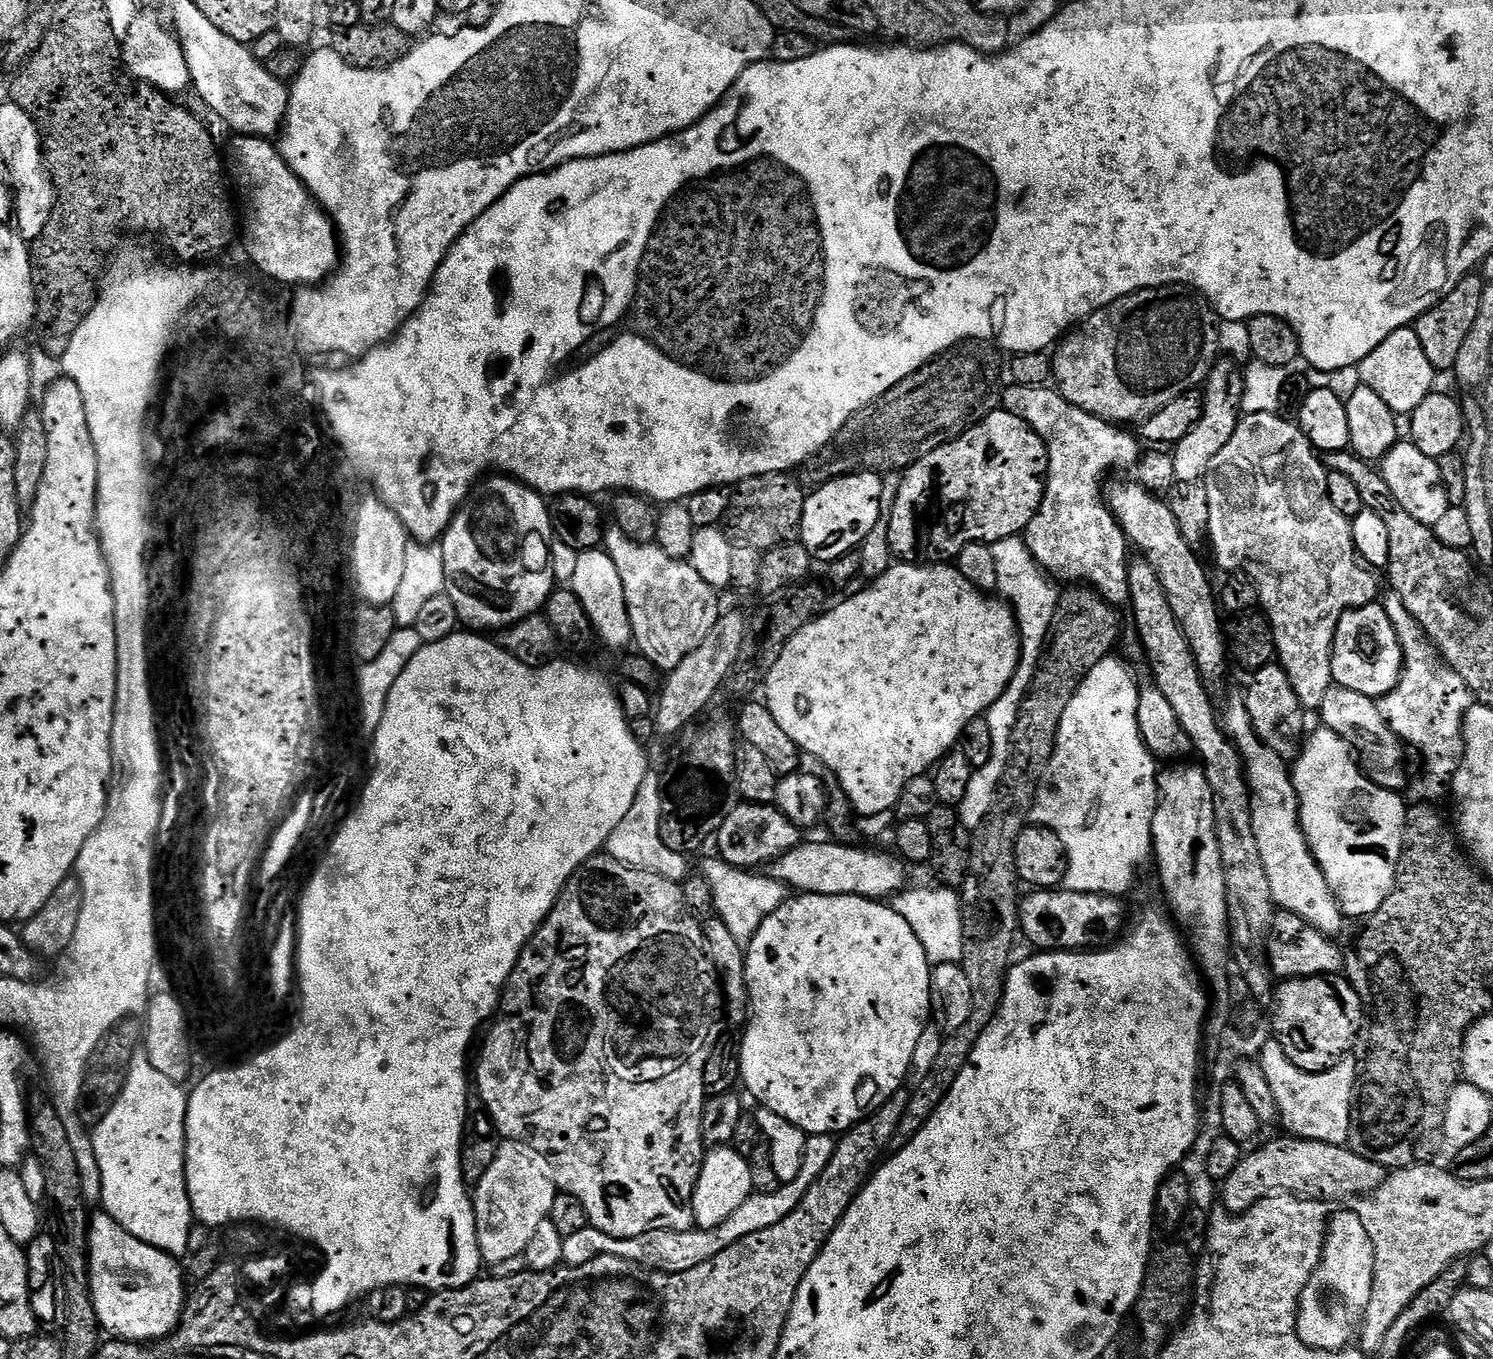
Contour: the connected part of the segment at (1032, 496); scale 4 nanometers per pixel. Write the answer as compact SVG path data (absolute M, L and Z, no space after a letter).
M997 410L989 414L986 419L978 424L973 424L967 428L956 440L951 440L948 444L938 446L938 450L930 450L926 458L914 462L909 468L905 468L898 486L898 498L894 498L894 510L890 514L890 546L893 557L897 561L905 564L943 564L955 561L956 555L967 546L967 544L985 543L991 546L996 540L1020 536L1028 523L1034 518L1038 506L1044 497L1044 485L1048 478L1048 451L1042 442L1042 438L1022 418L1014 414Z

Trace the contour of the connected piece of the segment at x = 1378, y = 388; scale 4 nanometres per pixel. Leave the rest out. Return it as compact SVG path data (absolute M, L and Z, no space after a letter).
M1413 327L1399 328L1388 335L1382 342L1363 359L1356 367L1359 383L1376 392L1389 408L1398 416L1410 416L1414 409L1426 399L1436 384L1437 369L1423 353L1422 344Z

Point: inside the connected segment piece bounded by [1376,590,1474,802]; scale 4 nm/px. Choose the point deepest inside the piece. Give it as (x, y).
(1427, 709)

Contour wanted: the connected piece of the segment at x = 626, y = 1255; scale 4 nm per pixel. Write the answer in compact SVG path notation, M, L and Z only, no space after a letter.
M808 1136L806 1150L802 1158L802 1170L794 1182L781 1184L777 1192L756 1192L748 1196L730 1218L726 1218L716 1228L696 1228L690 1232L675 1232L674 1230L650 1230L634 1238L614 1238L602 1230L586 1227L578 1234L564 1238L562 1246L562 1261L567 1267L582 1266L582 1262L590 1262L599 1256L613 1256L628 1260L632 1264L640 1264L643 1268L651 1268L653 1272L685 1272L694 1270L694 1266L702 1266L702 1262L710 1262L722 1250L726 1250L734 1242L746 1238L750 1234L758 1234L758 1230L766 1230L766 1226L774 1226L786 1218L802 1202L806 1190L826 1170L830 1158L834 1158L836 1140L832 1136Z

